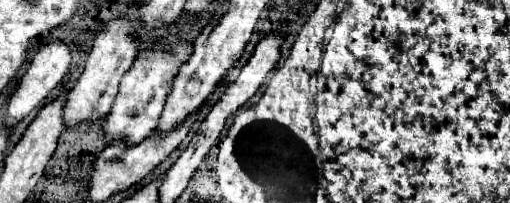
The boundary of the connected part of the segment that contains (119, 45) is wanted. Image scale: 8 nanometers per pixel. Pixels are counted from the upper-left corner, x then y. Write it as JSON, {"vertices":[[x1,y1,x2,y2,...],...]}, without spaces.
{"vertices":[[114,18,110,20,108,28,94,38,92,52,88,54,86,68,82,76,76,80,76,84,66,94,66,106,64,106,64,122,66,128,78,128,82,122,96,122,104,116,108,116,110,106,118,94,118,84,122,76,130,70,136,54,138,54,138,42,130,36,130,32,136,30,136,22,126,18]]}

